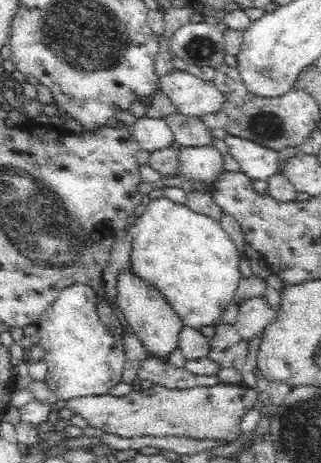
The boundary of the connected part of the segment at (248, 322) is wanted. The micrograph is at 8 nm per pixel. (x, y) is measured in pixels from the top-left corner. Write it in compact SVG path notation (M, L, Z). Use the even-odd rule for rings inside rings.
M255 296L244 300L237 310L235 326L241 341L246 343L254 338L261 330L275 318L275 310L264 296Z

